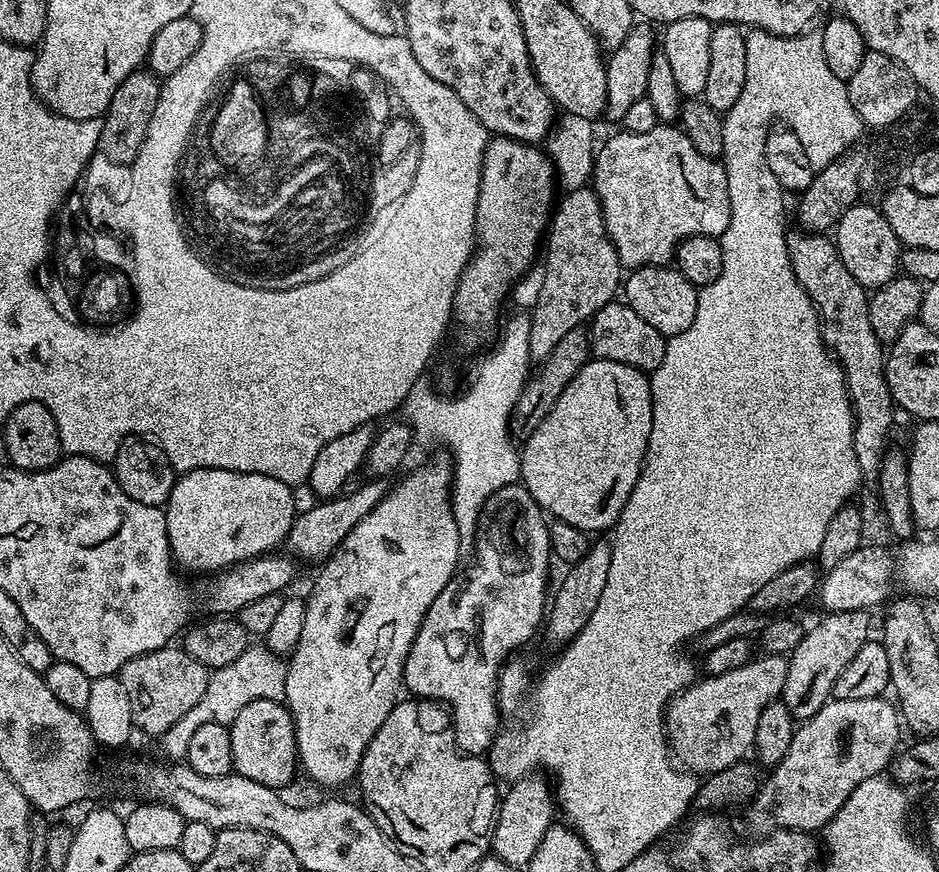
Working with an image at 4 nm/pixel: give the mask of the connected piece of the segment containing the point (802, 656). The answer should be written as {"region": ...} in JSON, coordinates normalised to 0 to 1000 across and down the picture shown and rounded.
{"region":[[[923,701],[884,702],[874,705],[874,711],[857,724],[849,743],[838,753],[840,768],[837,772],[833,802],[849,827],[862,826],[887,802],[886,788],[890,784],[892,773],[901,768],[905,755],[909,755],[909,750],[914,750],[914,745],[918,745],[918,741],[930,728],[929,711],[924,706],[928,705]]]}

